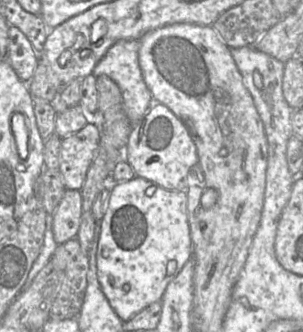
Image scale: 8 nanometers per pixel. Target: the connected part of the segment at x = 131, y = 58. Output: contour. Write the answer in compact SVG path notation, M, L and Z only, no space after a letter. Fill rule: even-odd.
M120 40L114 43L93 69L98 77L107 75L119 86L122 109L132 125L147 113L155 102L139 65L140 40Z

